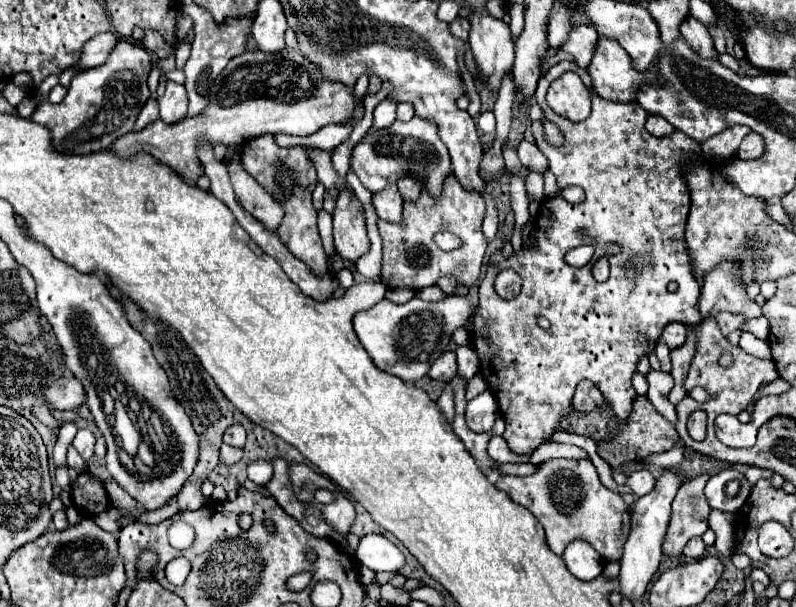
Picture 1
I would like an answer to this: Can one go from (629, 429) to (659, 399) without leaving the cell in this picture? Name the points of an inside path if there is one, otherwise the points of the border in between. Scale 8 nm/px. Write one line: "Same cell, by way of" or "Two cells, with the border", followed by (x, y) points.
Two cells, with the border (646, 395), (655, 406), (655, 409), (671, 425), (675, 426)

